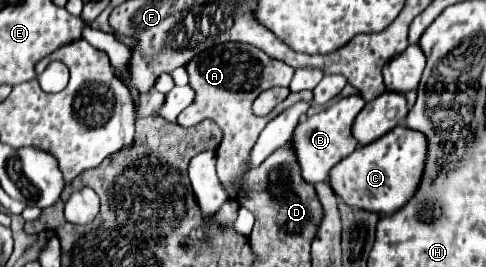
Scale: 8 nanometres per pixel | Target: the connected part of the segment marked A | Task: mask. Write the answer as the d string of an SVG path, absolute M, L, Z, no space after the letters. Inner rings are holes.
M225 43L225 45L215 45L209 51L199 53L197 57L193 57L187 63L187 71L189 71L189 85L195 89L197 97L195 101L183 109L177 117L177 123L183 127L193 127L207 118L217 121L217 125L223 129L223 141L217 149L217 175L221 179L221 183L229 185L237 171L243 167L251 147L255 145L259 133L263 131L263 127L277 117L277 113L283 113L285 107L295 105L297 101L309 101L309 105L313 105L313 93L311 91L301 91L301 93L289 93L285 103L279 103L267 117L257 117L251 111L251 103L253 99L265 91L271 89L275 85L283 85L289 87L295 69L289 67L283 61L271 59L269 55L261 53L261 49L253 47L253 45L245 45L245 43ZM273 67L275 67L275 81L273 81ZM203 99L203 101L199 101Z

